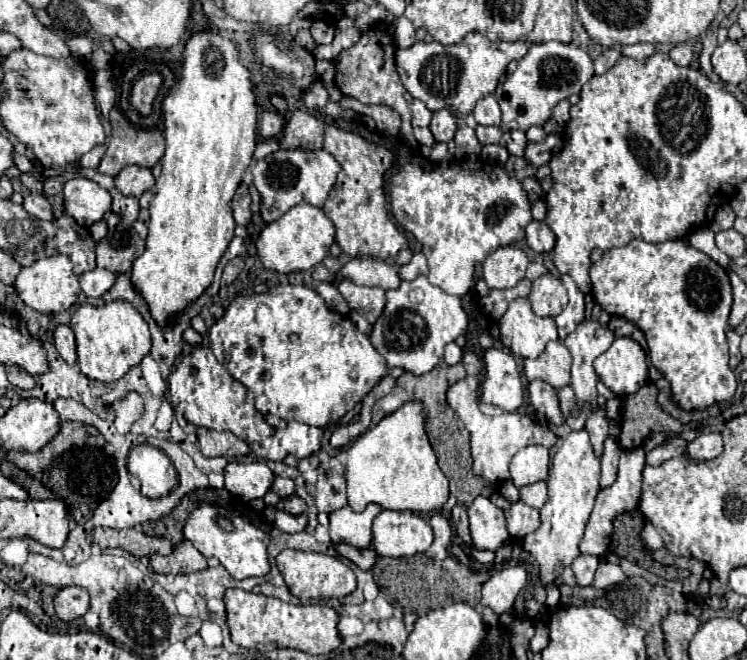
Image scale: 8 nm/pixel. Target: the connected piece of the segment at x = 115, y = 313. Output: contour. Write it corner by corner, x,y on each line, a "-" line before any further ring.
124,300
108,302
104,306
80,304
72,316
72,330
76,336
76,362
80,366
80,372
86,378
100,382
120,380
132,366
140,364
152,346
148,324
138,314
138,310

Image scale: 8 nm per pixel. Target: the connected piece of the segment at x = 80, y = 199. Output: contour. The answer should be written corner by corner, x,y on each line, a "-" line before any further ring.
76,176
64,184
64,206
80,226
88,228
110,212
112,196
96,182

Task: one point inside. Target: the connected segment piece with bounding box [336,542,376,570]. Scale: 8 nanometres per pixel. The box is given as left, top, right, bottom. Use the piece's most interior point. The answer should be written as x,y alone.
365,558

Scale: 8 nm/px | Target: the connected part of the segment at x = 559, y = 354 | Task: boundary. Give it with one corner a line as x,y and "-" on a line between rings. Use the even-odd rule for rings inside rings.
562,340
546,344
536,360
524,360
524,374
528,380
544,380
554,388
570,384
572,356

